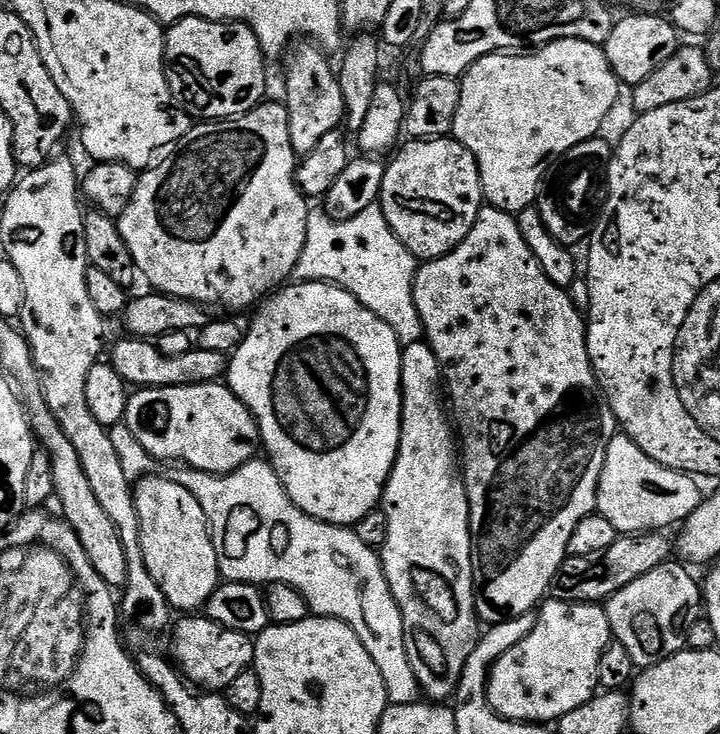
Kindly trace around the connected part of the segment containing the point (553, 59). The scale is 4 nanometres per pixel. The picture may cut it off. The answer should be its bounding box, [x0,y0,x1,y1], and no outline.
[452,38,622,214]

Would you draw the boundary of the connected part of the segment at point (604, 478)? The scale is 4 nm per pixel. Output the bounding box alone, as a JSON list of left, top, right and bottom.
[596,434,702,534]

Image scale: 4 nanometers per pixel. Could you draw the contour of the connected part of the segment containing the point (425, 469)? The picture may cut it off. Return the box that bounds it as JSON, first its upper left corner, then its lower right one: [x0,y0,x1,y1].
[382,342,482,702]

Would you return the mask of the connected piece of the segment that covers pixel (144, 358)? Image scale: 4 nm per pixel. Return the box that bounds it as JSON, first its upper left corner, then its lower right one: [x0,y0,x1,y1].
[110,335,229,389]

